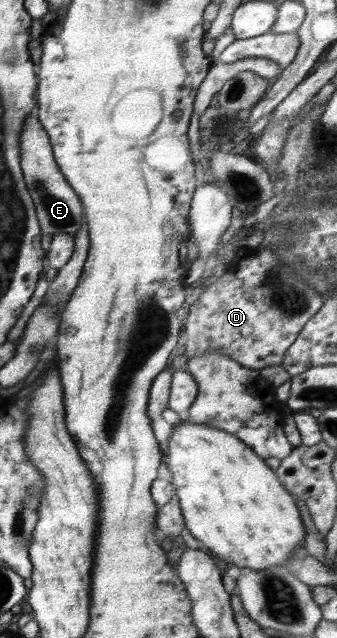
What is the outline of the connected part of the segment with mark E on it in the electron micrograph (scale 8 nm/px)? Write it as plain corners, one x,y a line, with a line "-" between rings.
28,114
20,132
20,166
26,188
34,203
41,235
68,234
75,236
85,224
80,197
74,192
65,174
56,163
49,134
42,128
36,114

